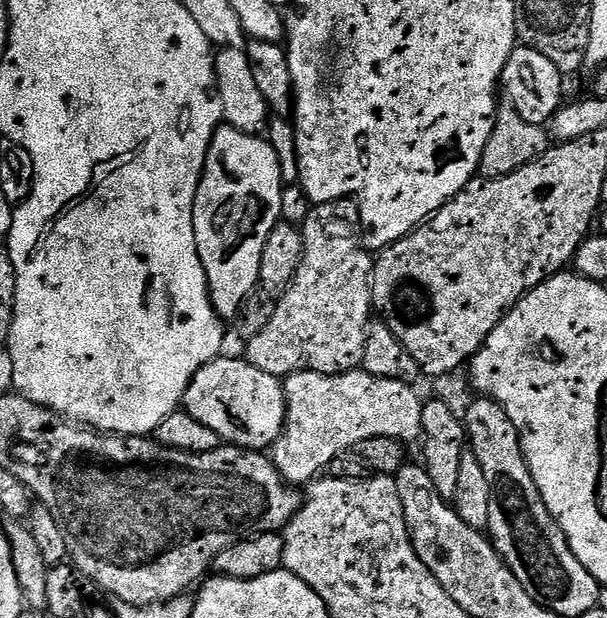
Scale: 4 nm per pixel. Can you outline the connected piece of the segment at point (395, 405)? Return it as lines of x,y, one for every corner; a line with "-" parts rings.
364,368
344,374
319,374
303,370
282,382
286,400
284,430
270,457
289,484
313,481
343,450
351,451
362,440
394,438
409,444
421,437
424,402
400,378
367,374

